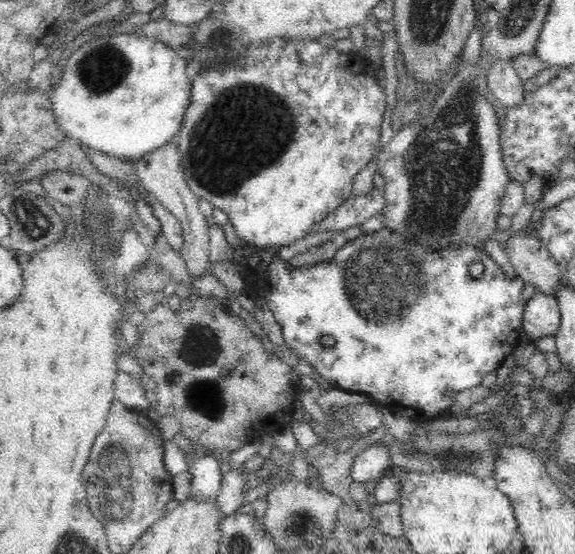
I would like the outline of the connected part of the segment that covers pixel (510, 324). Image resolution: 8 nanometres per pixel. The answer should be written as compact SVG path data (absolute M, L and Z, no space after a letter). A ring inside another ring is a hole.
M383 228L377 232L362 232L354 240L341 240L341 248L333 255L333 258L313 265L290 266L288 260L282 261L274 257L273 262L267 268L266 275L271 288L269 288L265 300L283 331L287 346L293 352L314 366L320 377L329 384L337 386L343 391L372 396L379 406L388 408L397 416L404 416L413 421L431 421L438 417L441 418L443 415L446 416L453 397L447 396L445 392L454 392L456 395L457 392L481 384L484 376L499 368L505 357L514 352L523 332L521 326L524 306L521 304L521 296L523 296L526 282L519 275L509 278L501 270L501 266L491 259L486 250L471 245L445 245L438 251L431 251L425 245L419 245L395 231ZM475 261L482 262L484 265L484 273L481 278L474 278L469 273L469 264ZM325 336L333 337L336 343L332 347L326 348L319 341L323 340Z

